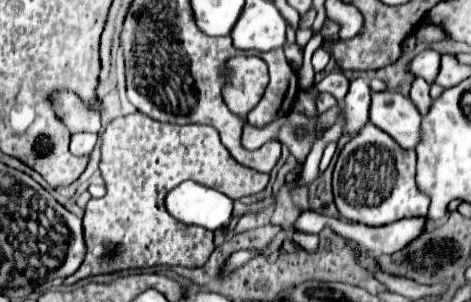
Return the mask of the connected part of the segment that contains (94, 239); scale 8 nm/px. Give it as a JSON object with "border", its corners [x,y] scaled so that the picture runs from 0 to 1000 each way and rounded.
{"border":[[[310,377],[285,384],[280,404],[276,391],[251,391],[229,411],[217,444],[217,583],[229,636],[212,662],[195,656],[178,709],[183,854],[136,940],[157,940],[200,907],[344,874],[425,887],[454,834],[454,768],[395,748],[352,702],[348,656],[361,616],[412,596],[505,662],[556,636],[569,609],[569,576],[518,556],[480,503],[454,424],[348,411]]]}

